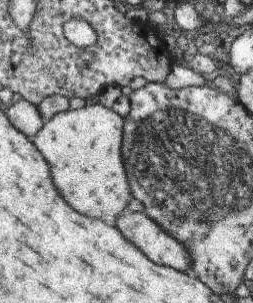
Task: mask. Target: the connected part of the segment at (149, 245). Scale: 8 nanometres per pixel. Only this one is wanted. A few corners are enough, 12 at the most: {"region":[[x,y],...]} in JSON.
{"region":[[126,208],[118,232],[148,260],[190,270],[186,248],[152,218]]}

